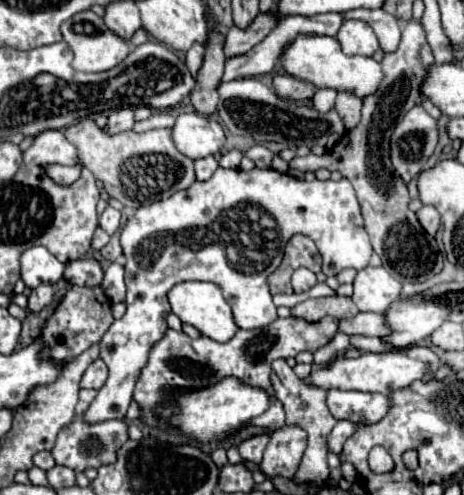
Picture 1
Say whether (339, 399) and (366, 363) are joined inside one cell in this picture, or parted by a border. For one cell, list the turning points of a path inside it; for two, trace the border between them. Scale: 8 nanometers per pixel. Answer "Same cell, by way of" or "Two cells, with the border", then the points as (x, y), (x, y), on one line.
Two cells, with the border (328, 391), (330, 389), (341, 389), (359, 392), (379, 393), (390, 397)

